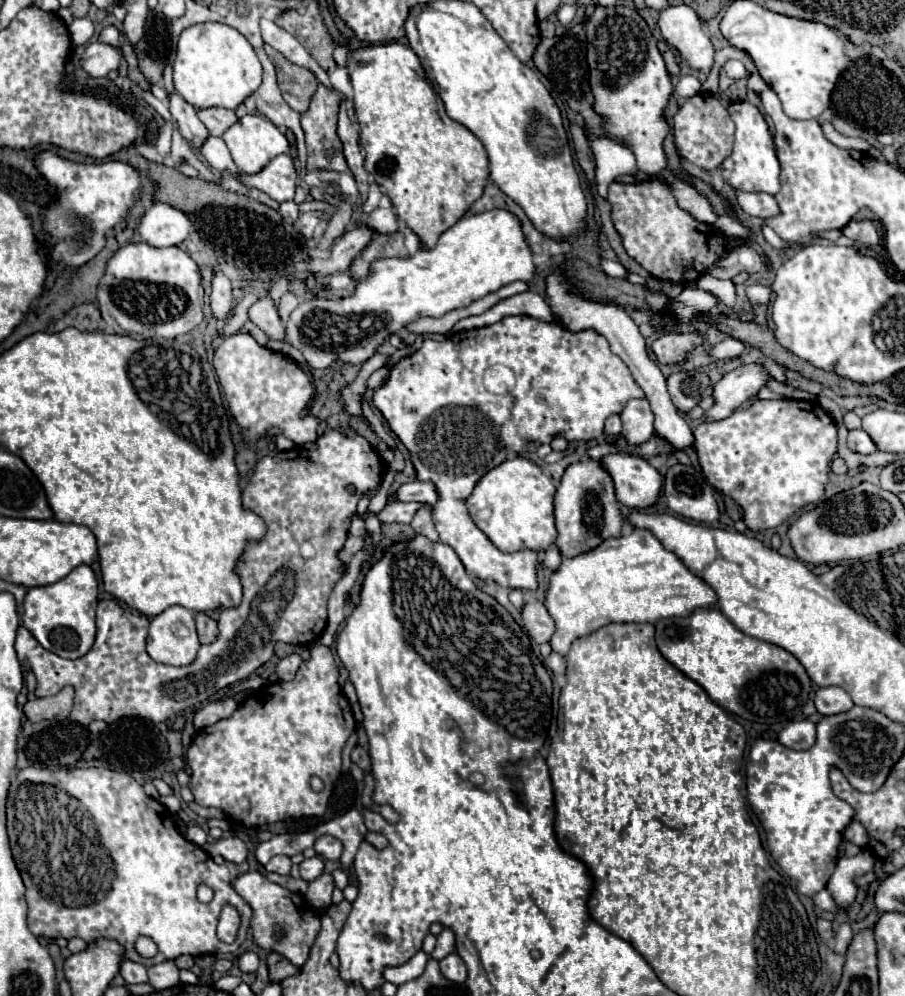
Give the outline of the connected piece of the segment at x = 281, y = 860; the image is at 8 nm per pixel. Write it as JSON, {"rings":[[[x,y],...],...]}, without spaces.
{"rings":[[[274,856],[274,858],[264,866],[264,870],[266,870],[266,872],[278,872],[278,874],[290,874],[290,866],[292,866],[292,862],[290,862],[288,856]]]}

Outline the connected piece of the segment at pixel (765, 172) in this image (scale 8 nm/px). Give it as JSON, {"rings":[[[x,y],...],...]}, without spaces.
{"rings":[[[734,102],[730,104],[728,112],[736,122],[736,140],[734,140],[732,154],[722,164],[722,178],[732,188],[746,190],[746,192],[766,192],[774,196],[780,190],[780,164],[764,116],[750,102]]]}

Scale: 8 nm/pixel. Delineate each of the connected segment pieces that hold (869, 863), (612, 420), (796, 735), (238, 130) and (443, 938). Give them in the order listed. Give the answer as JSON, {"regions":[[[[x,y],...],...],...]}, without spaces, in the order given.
{"regions":[[[[862,850],[854,858],[840,858],[838,860],[836,870],[830,876],[826,888],[830,890],[830,894],[834,896],[834,900],[840,908],[848,908],[854,902],[856,892],[858,892],[858,888],[854,886],[854,878],[870,872],[874,868],[874,862],[876,862],[876,858],[870,856],[868,850]]],[[[618,414],[608,416],[608,418],[606,418],[606,426],[604,426],[604,434],[608,434],[608,436],[616,436],[616,434],[620,434],[620,430],[622,430],[620,416],[618,416]]],[[[810,720],[792,722],[780,732],[778,740],[792,750],[808,750],[816,742],[816,724]]],[[[244,116],[224,132],[224,142],[244,174],[258,174],[272,158],[288,154],[286,136],[264,116]]],[[[444,928],[440,932],[440,936],[438,936],[438,942],[436,942],[436,948],[432,952],[432,958],[442,960],[452,952],[456,952],[456,948],[454,948],[454,932],[450,928]]]]}

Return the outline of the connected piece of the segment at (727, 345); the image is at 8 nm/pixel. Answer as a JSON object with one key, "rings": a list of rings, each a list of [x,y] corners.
{"rings":[[[726,338],[726,340],[718,342],[718,344],[714,344],[714,346],[710,348],[708,354],[710,354],[714,360],[728,360],[728,358],[736,358],[736,356],[740,356],[742,350],[744,350],[744,344],[742,344],[740,340]]]}

